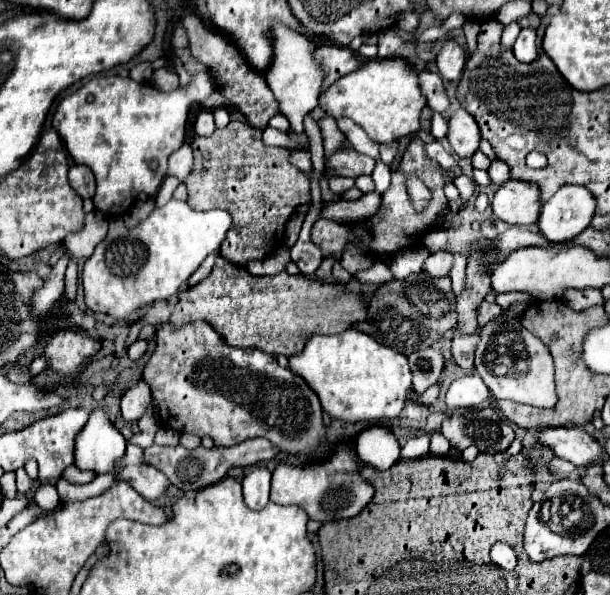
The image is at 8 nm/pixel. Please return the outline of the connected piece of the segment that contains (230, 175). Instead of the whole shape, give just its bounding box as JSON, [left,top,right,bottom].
[186,120,312,264]

